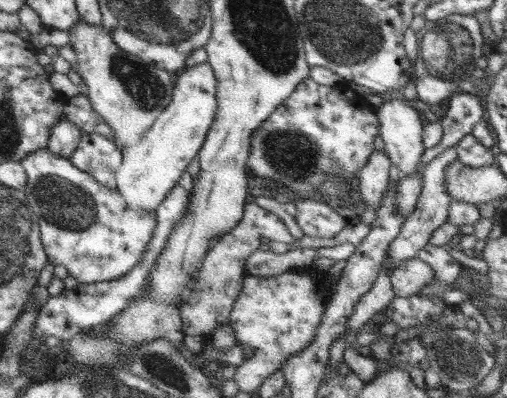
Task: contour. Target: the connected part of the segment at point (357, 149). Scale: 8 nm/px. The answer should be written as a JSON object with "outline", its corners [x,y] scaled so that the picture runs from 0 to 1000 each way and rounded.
{"outline":[[[606,198],[584,214],[580,231],[548,264],[535,284],[535,294],[497,337],[487,415],[499,445],[552,457],[572,477],[580,477],[586,492],[627,505],[635,497],[625,482],[625,467],[641,452],[645,437],[669,437],[680,462],[694,457],[702,470],[704,432],[738,382],[736,354],[744,339],[748,339],[744,299],[734,281],[734,266],[726,266],[714,246],[706,251],[706,241],[690,241],[682,226],[631,216]]]}

